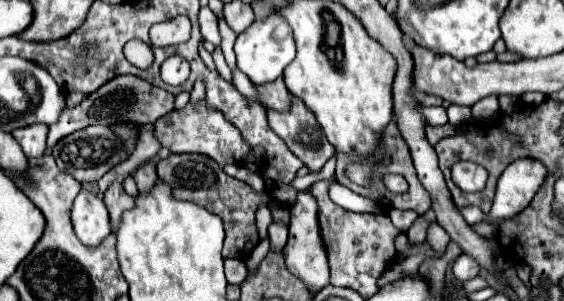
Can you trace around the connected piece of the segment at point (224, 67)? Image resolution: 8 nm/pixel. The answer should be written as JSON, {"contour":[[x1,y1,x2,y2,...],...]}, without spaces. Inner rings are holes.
{"contour":[[217,47,214,50,214,52,212,53,212,57,216,66,216,70,218,71,220,76,226,81,233,83,232,72,225,61,220,47]]}

